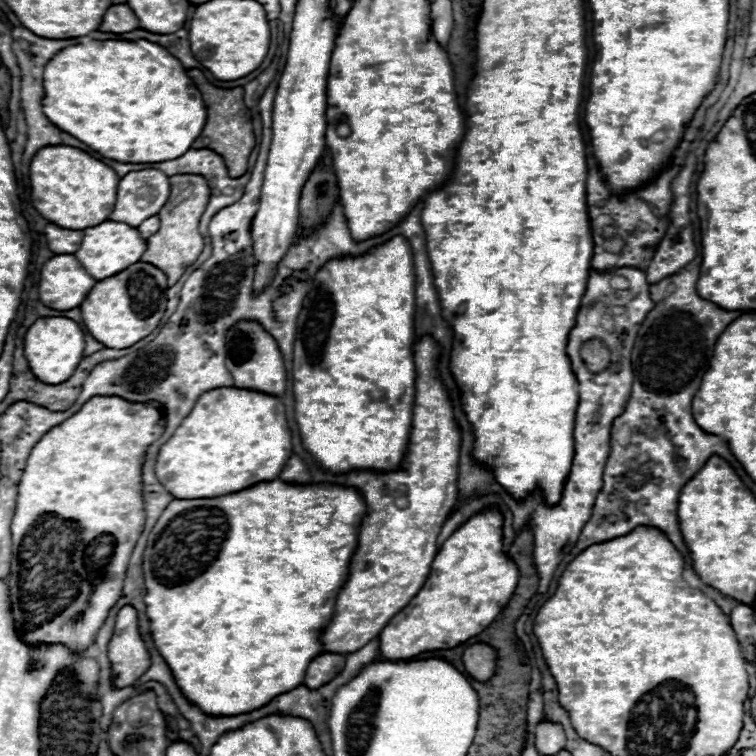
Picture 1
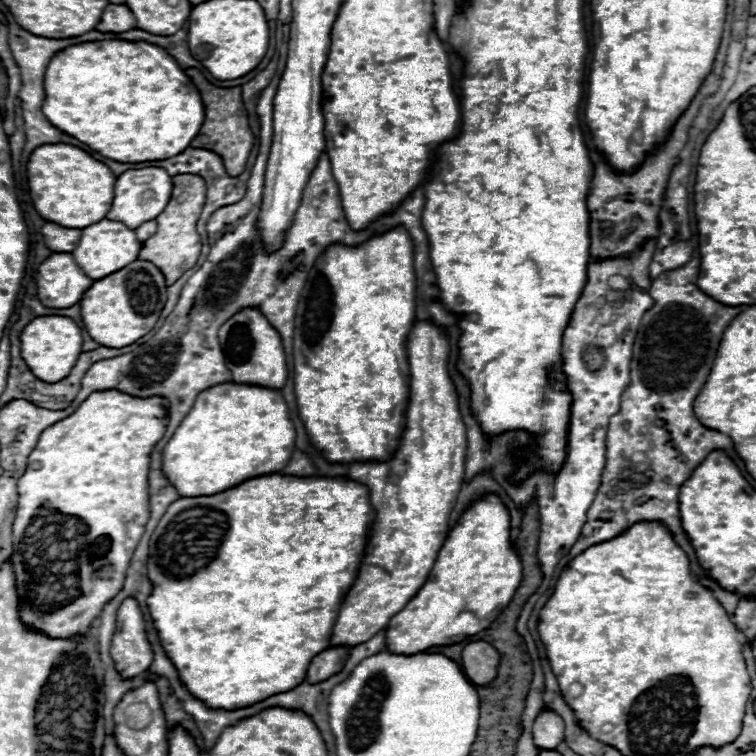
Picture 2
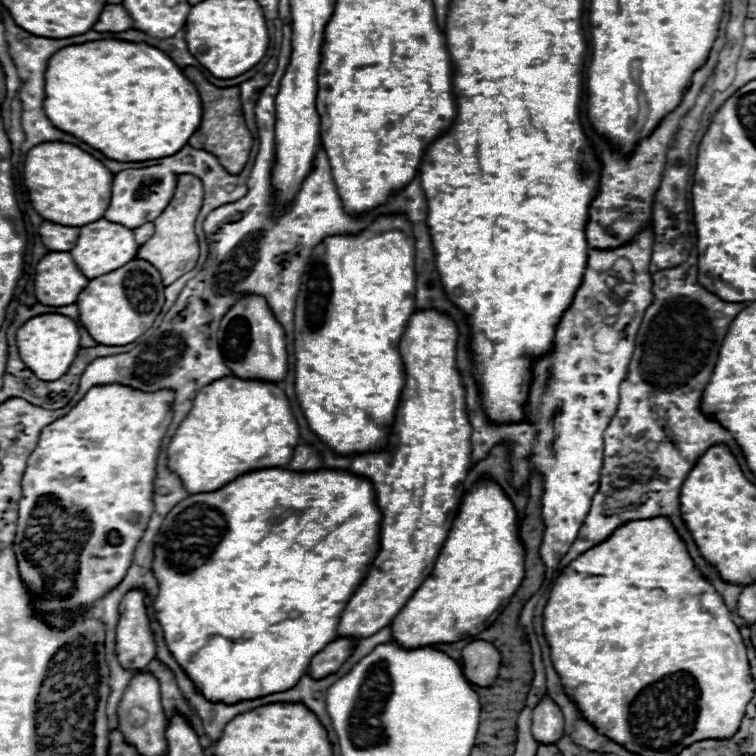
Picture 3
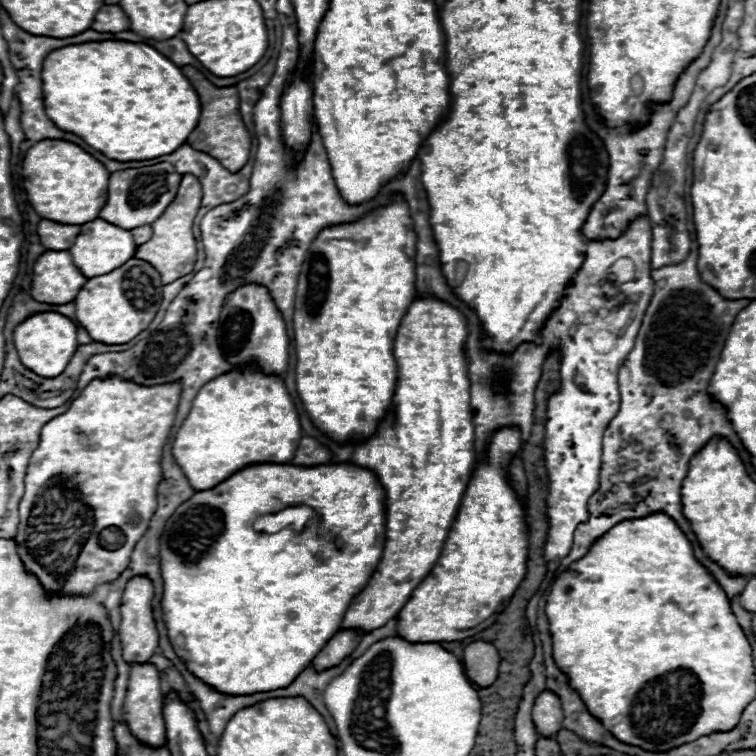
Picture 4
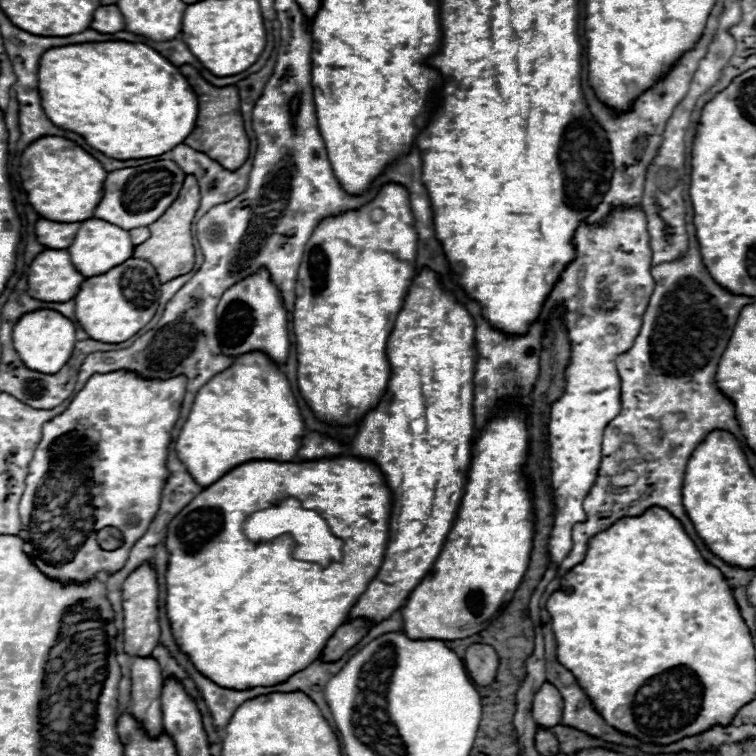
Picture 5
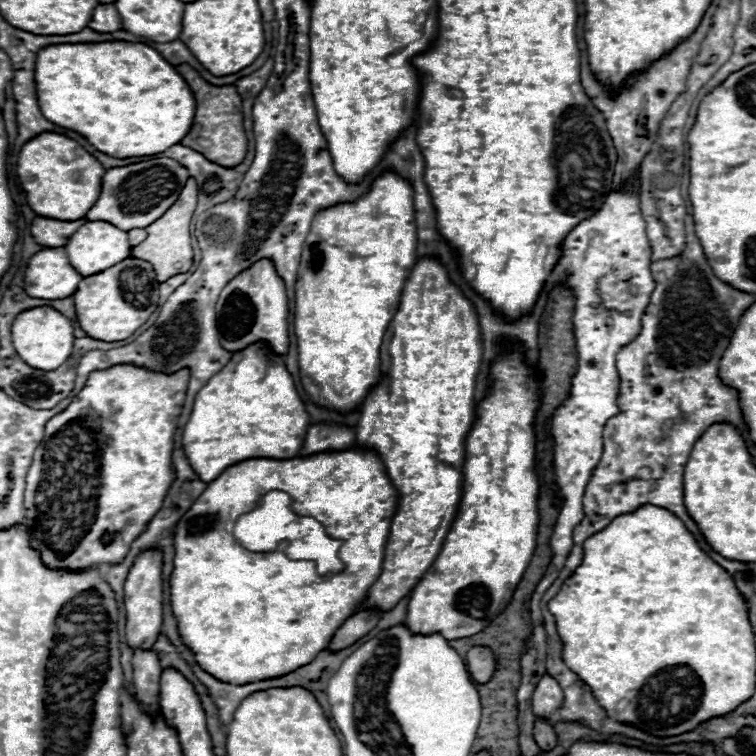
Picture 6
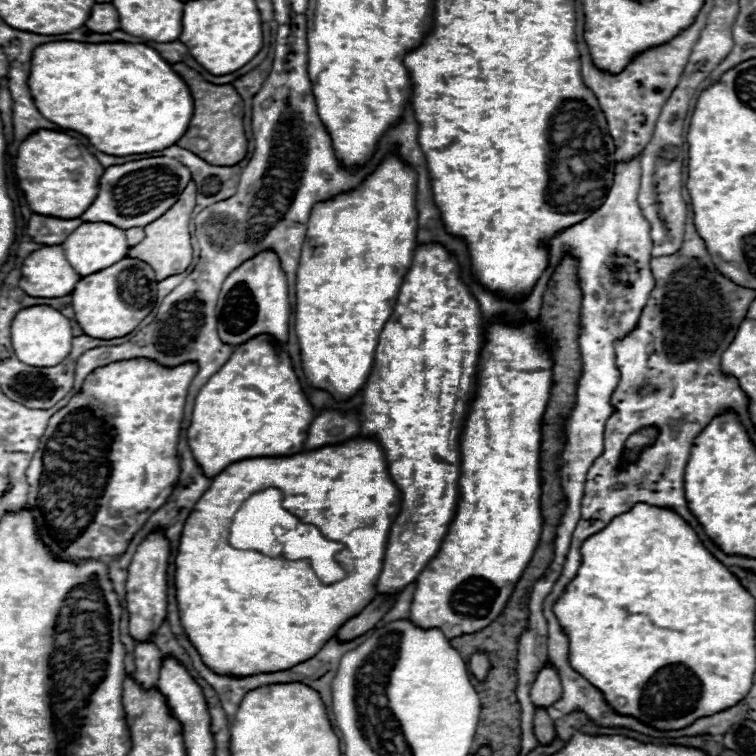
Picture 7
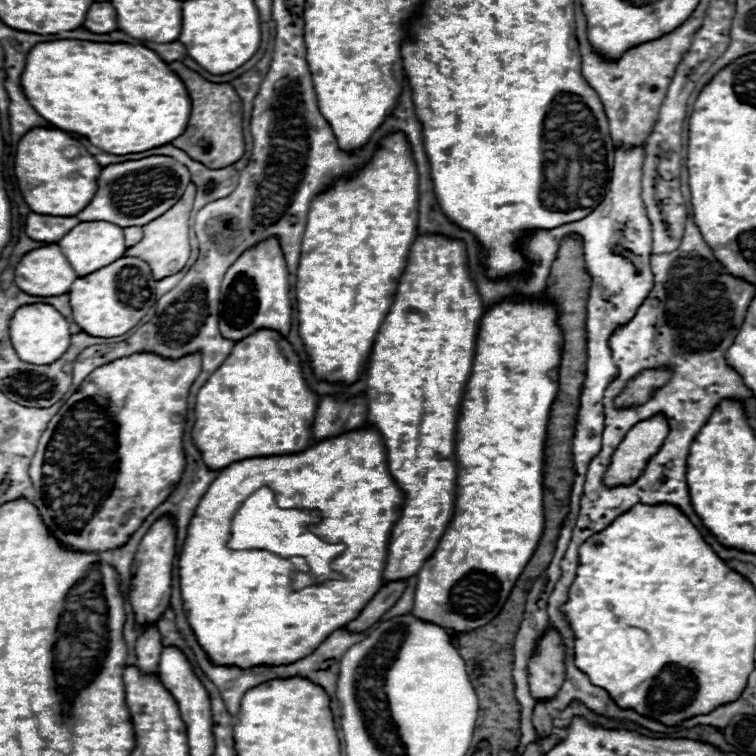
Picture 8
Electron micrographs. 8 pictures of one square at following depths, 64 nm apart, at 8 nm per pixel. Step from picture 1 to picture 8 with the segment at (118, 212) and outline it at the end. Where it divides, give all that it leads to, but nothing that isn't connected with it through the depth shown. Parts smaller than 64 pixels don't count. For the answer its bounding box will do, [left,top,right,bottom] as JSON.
[78,156,190,228]

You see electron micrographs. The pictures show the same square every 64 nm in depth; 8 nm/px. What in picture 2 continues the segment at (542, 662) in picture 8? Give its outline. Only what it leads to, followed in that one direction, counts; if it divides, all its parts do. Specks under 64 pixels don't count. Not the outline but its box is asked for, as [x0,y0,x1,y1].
[532,708,564,750]

